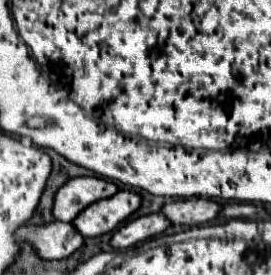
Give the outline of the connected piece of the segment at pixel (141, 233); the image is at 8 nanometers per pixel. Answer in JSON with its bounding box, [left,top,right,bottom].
[110,213,168,249]

